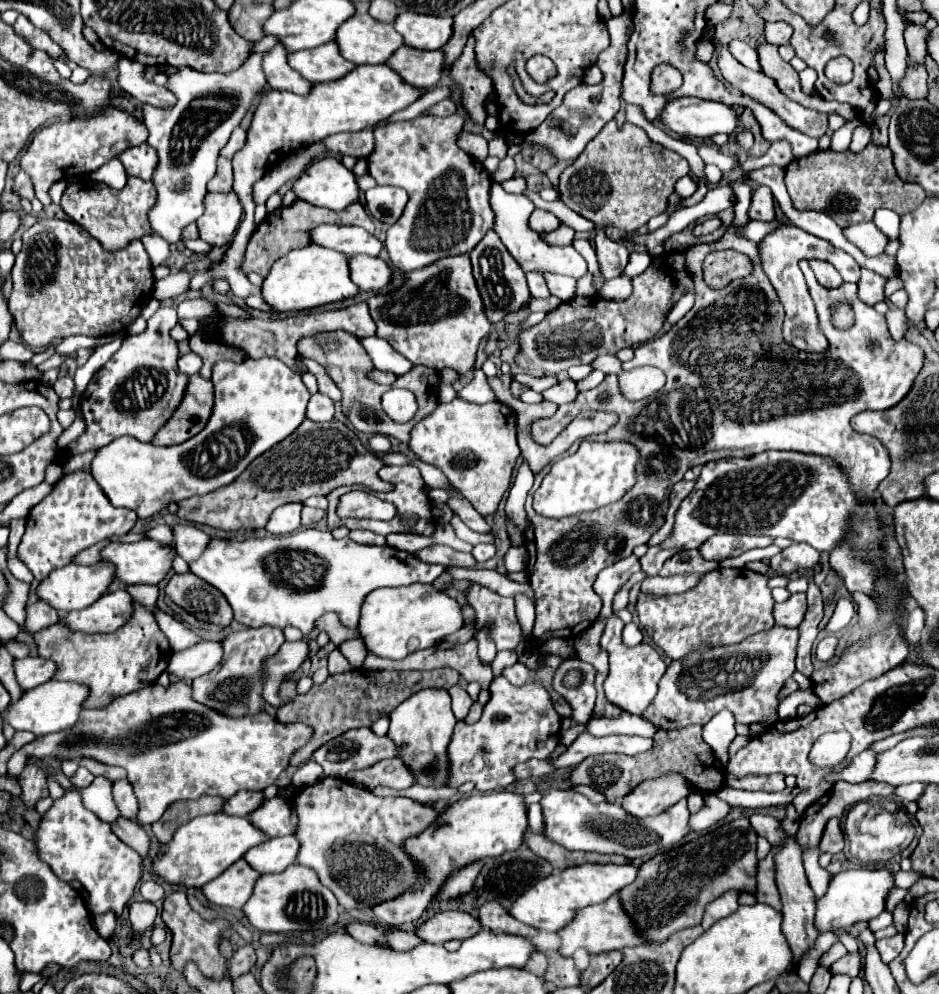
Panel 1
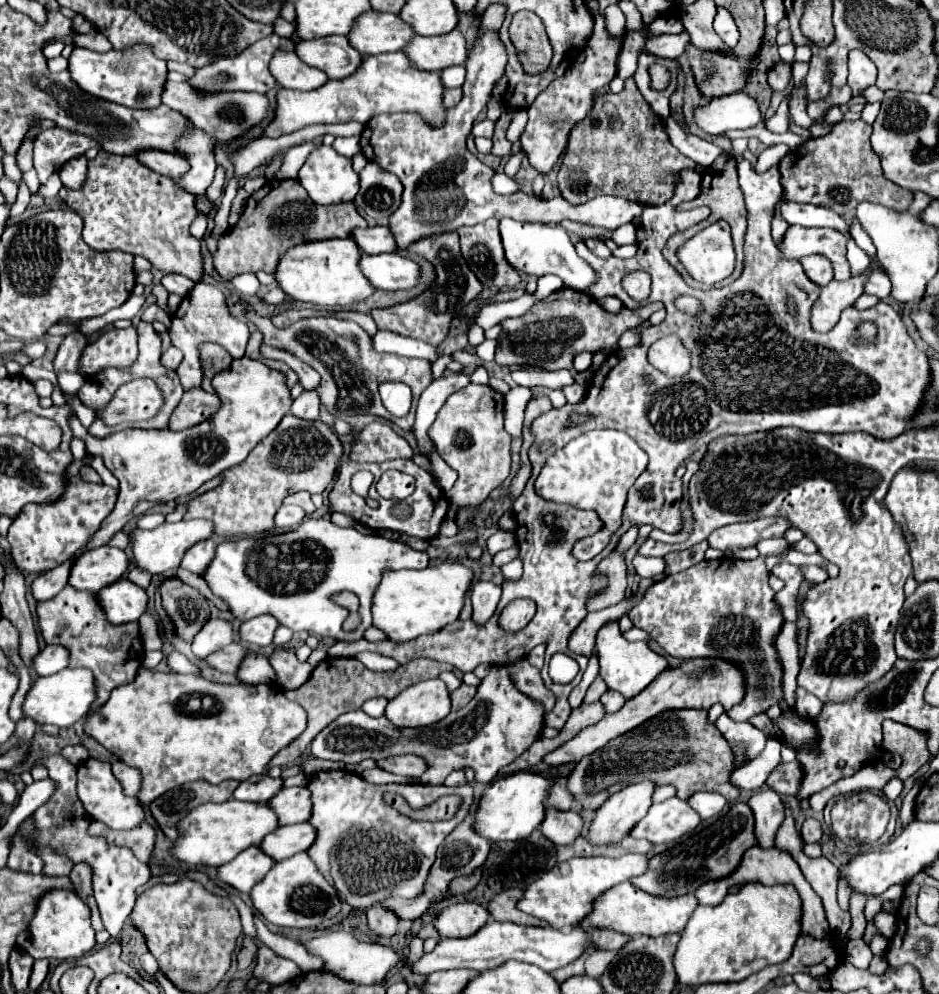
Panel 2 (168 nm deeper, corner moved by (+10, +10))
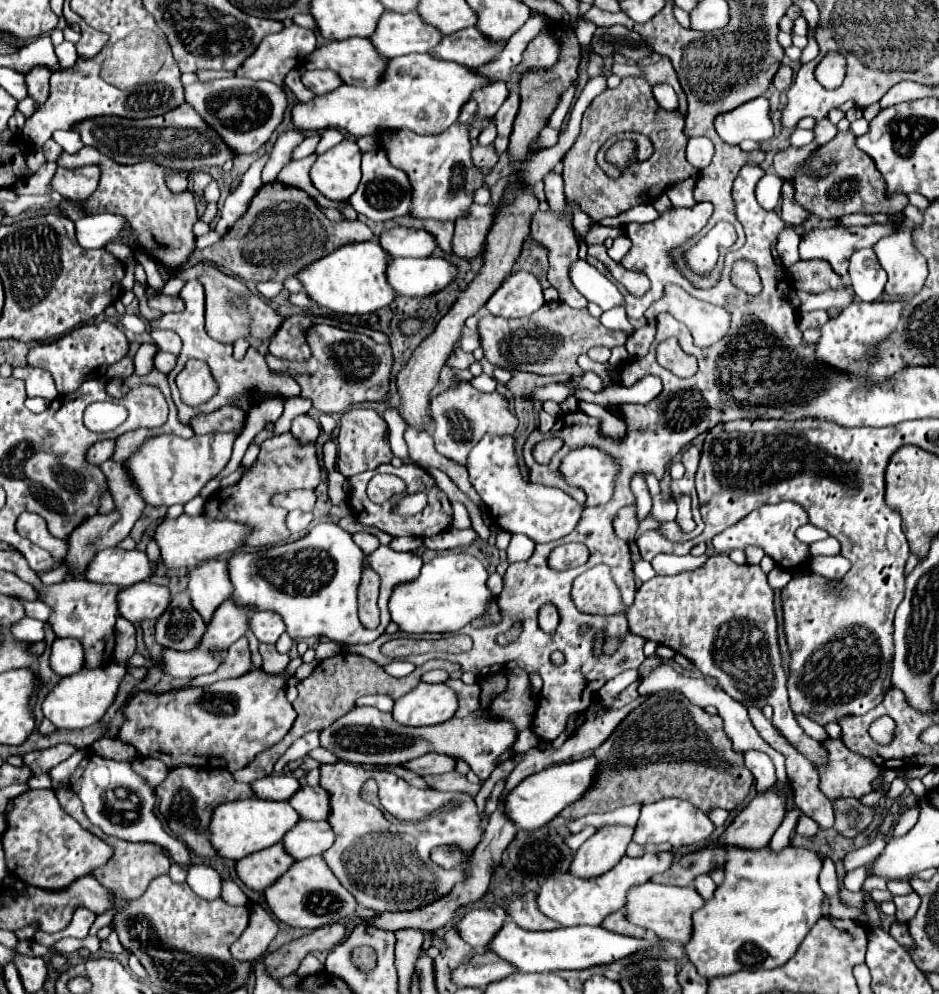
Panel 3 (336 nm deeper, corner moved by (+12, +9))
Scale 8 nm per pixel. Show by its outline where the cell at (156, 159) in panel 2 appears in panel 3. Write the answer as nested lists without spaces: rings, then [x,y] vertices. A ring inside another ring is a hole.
[[[200,171],[199,173],[192,175],[193,192],[196,195],[202,195],[202,189],[210,183],[210,179],[212,179],[212,177],[210,177],[208,173],[204,173],[204,171]]]

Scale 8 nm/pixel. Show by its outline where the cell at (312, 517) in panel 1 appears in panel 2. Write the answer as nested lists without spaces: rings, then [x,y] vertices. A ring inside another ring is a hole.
[[[308,492],[290,494],[290,496],[284,500],[284,504],[298,504],[298,506],[302,506],[308,514],[314,514],[314,512],[316,512],[316,506],[314,506],[314,502],[310,500],[310,494],[308,494]]]

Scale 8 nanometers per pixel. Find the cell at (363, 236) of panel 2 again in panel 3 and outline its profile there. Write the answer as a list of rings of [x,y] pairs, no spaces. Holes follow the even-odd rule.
[[[412,227],[384,229],[378,235],[378,245],[390,257],[428,257],[436,249],[434,239],[426,231]]]

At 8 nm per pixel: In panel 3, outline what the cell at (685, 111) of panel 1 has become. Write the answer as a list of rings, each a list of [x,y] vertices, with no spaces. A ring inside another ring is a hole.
[[[756,97],[714,119],[714,129],[726,143],[738,145],[744,139],[768,141],[774,133],[770,121],[770,103],[766,97]]]

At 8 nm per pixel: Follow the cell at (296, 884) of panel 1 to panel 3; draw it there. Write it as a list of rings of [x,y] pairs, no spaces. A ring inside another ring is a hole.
[[[308,857],[292,863],[270,887],[262,891],[268,909],[286,925],[300,929],[316,929],[328,923],[348,921],[356,911],[356,899],[340,885],[322,857]]]

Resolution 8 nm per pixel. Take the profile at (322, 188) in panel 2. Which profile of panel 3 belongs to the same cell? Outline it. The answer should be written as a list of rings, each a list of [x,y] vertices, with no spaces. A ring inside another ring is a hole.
[[[344,139],[340,145],[318,155],[316,163],[310,169],[310,179],[314,187],[332,201],[346,201],[360,183],[360,157],[362,157],[362,151],[354,139]]]

